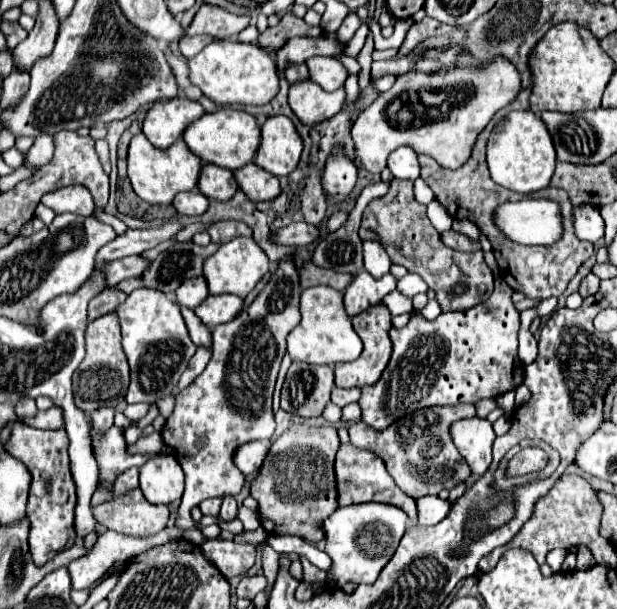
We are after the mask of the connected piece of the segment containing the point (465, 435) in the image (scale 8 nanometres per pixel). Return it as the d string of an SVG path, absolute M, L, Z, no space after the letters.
M467 418L451 426L453 442L467 460L475 476L483 476L491 466L491 446L495 440L493 424L485 418Z

